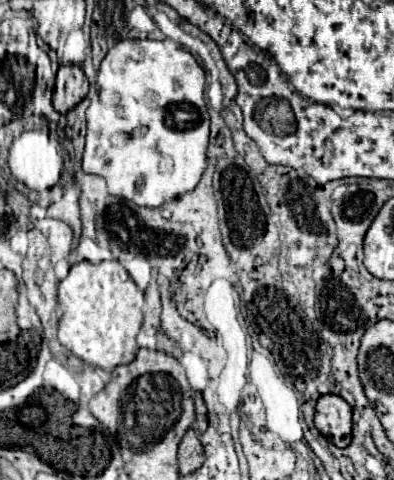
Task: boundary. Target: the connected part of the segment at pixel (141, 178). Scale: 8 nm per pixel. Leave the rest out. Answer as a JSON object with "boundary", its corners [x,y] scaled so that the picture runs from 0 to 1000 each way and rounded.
{"boundary":[[[305,83],[289,100],[274,104],[274,113],[264,117],[254,146],[249,146],[249,167],[244,167],[244,183],[249,183],[249,204],[239,204],[218,229],[218,254],[223,254],[223,275],[218,275],[218,308],[213,308],[213,325],[208,325],[208,354],[218,363],[239,363],[269,375],[274,383],[274,400],[284,408],[305,408],[320,413],[330,421],[345,421],[350,429],[365,433],[401,433],[426,417],[442,417],[482,396],[492,396],[523,354],[523,308],[528,308],[528,279],[533,279],[533,242],[523,229],[523,208],[518,208],[518,175],[523,175],[523,158],[518,146],[508,142],[508,133],[497,129],[497,121],[457,96],[431,96],[421,88],[406,83]]]}

